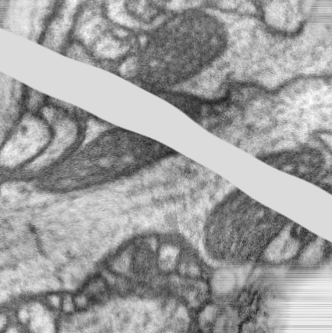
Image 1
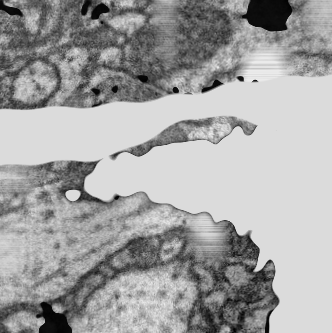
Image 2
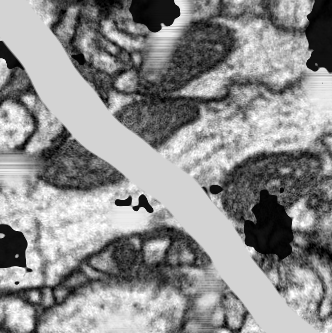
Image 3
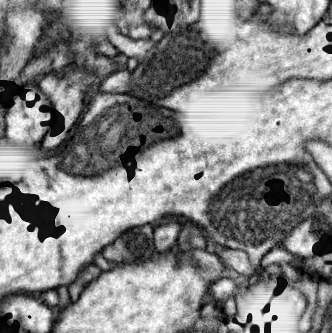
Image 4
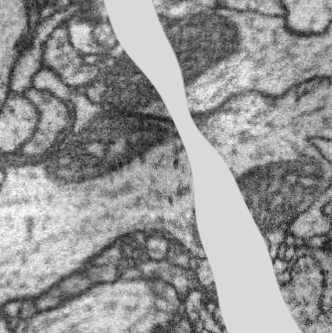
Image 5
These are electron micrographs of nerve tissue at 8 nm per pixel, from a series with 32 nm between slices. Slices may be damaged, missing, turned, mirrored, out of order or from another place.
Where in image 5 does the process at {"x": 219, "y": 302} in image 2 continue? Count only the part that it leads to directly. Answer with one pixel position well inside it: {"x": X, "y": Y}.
{"x": 195, "y": 301}

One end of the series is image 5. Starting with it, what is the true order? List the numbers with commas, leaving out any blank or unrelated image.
5, 1, 3, 4, 2

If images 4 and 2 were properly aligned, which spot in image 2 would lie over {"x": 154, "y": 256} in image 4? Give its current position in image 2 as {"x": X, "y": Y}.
{"x": 157, "y": 266}

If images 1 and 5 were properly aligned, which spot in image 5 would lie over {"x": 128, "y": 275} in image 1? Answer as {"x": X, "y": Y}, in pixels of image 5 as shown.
{"x": 116, "y": 263}

